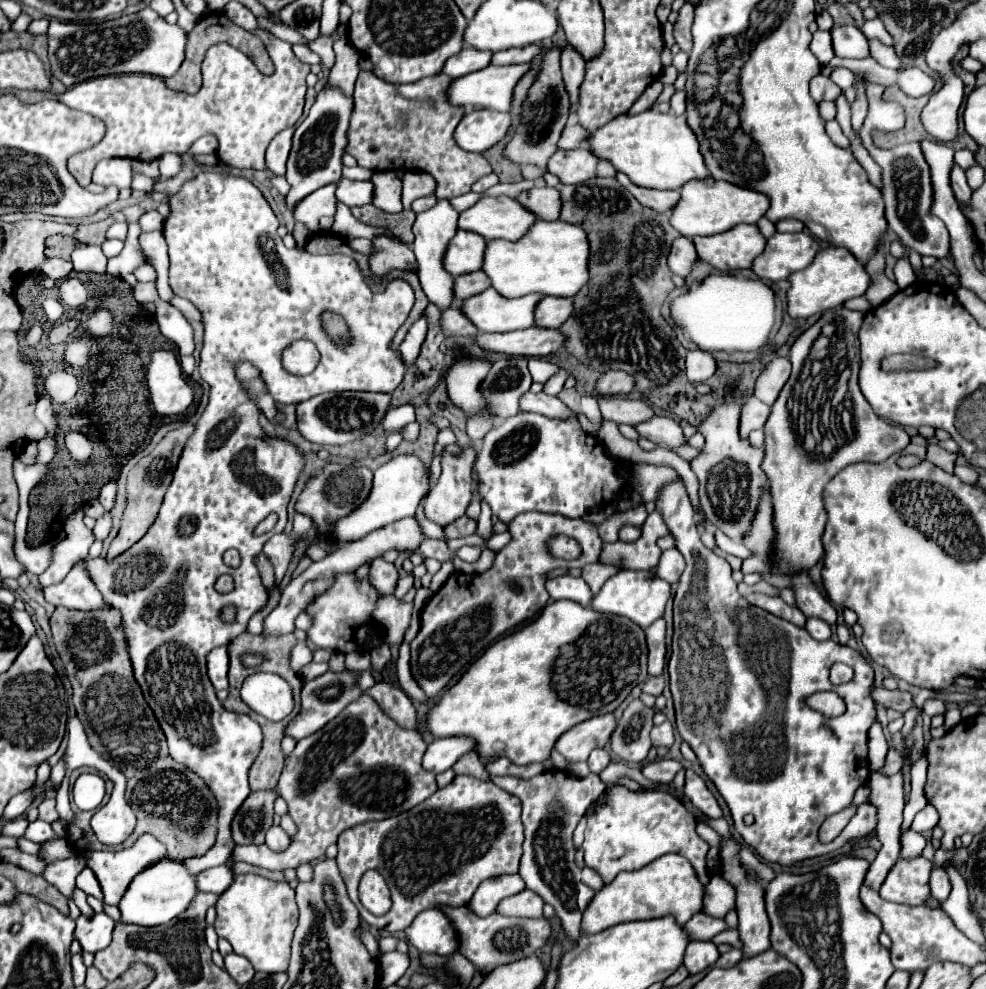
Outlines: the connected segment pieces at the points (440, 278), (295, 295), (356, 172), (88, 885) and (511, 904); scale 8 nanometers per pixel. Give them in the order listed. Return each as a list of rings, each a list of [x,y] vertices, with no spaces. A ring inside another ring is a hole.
[[[438,200],[438,204],[422,214],[418,214],[416,222],[414,222],[414,234],[416,240],[412,242],[412,250],[418,262],[418,276],[420,276],[420,284],[422,290],[426,292],[428,300],[438,306],[438,310],[446,310],[450,308],[450,304],[454,302],[454,276],[450,272],[446,272],[444,268],[444,254],[448,248],[448,242],[454,238],[458,230],[458,212],[450,206],[450,202],[446,200]]]
[[[230,172],[198,174],[196,178],[184,182],[184,186],[180,188],[178,194],[174,194],[174,196],[168,198],[168,206],[170,206],[170,214],[168,214],[168,218],[164,220],[164,238],[166,238],[166,242],[168,242],[168,252],[170,252],[170,288],[172,288],[178,296],[188,298],[188,300],[200,310],[200,314],[202,314],[202,324],[204,324],[204,348],[202,348],[202,354],[200,354],[200,366],[198,366],[198,370],[200,370],[202,378],[204,378],[204,380],[210,384],[210,388],[212,388],[212,390],[210,390],[210,402],[208,402],[206,412],[202,414],[200,422],[196,424],[196,432],[192,434],[192,438],[188,440],[188,444],[186,444],[186,448],[184,448],[184,452],[182,452],[182,456],[180,456],[178,468],[176,468],[176,472],[173,474],[173,480],[164,496],[162,508],[160,508],[160,514],[158,514],[158,520],[156,520],[156,524],[150,528],[150,532],[148,532],[142,540],[138,540],[138,544],[134,544],[130,550],[126,550],[124,556],[120,556],[120,558],[115,558],[109,562],[104,558],[88,558],[86,563],[88,574],[92,582],[96,584],[100,594],[102,594],[104,602],[106,602],[110,608],[114,608],[114,610],[118,610],[118,612],[122,614],[122,622],[124,622],[124,624],[122,624],[122,630],[124,630],[124,636],[126,636],[126,644],[128,644],[128,654],[130,654],[134,678],[136,678],[136,682],[140,684],[142,694],[144,694],[148,706],[154,710],[156,720],[160,722],[160,728],[162,728],[164,734],[166,734],[168,748],[170,748],[170,756],[172,756],[176,762],[180,762],[180,764],[188,766],[190,770],[194,770],[194,772],[212,788],[212,792],[214,792],[214,796],[216,796],[216,800],[218,800],[218,804],[220,804],[220,828],[218,828],[218,840],[216,840],[216,844],[210,848],[210,852],[208,852],[206,856],[196,858],[196,860],[186,860],[186,862],[184,862],[190,872],[196,872],[196,874],[198,874],[198,872],[202,872],[202,870],[206,870],[206,868],[220,866],[220,864],[226,864],[226,862],[228,862],[228,852],[232,850],[232,844],[234,844],[234,842],[230,840],[230,822],[232,822],[232,816],[236,814],[238,806],[240,806],[240,804],[248,798],[248,794],[250,794],[248,770],[250,770],[252,762],[256,760],[256,756],[258,756],[258,752],[260,752],[260,746],[262,746],[262,730],[260,730],[258,722],[254,722],[254,720],[252,720],[250,716],[246,716],[246,714],[238,714],[238,712],[228,712],[228,710],[224,710],[224,706],[222,706],[220,700],[216,698],[216,690],[214,690],[212,682],[208,680],[208,674],[206,674],[206,654],[208,654],[212,648],[216,648],[216,646],[228,644],[228,640],[232,640],[232,636],[238,636],[240,632],[244,632],[248,620],[250,620],[260,608],[266,606],[266,602],[268,602],[268,592],[266,592],[266,588],[264,588],[264,584],[262,584],[262,580],[260,580],[260,574],[258,574],[258,568],[256,568],[254,560],[256,560],[256,556],[262,552],[262,546],[266,544],[266,540],[268,540],[272,534],[278,534],[278,532],[284,530],[286,520],[288,520],[288,502],[290,502],[290,496],[292,496],[292,492],[294,492],[294,486],[296,486],[296,482],[298,482],[298,476],[302,474],[302,470],[304,470],[304,466],[306,466],[306,454],[304,454],[298,446],[294,446],[292,442],[288,442],[288,440],[284,440],[284,438],[276,438],[276,436],[266,436],[266,434],[264,434],[264,430],[262,430],[260,422],[258,422],[258,418],[260,418],[260,408],[258,408],[258,404],[250,398],[250,390],[248,390],[246,386],[242,386],[242,382],[238,380],[234,368],[236,368],[236,364],[240,364],[240,362],[250,362],[250,364],[258,370],[258,376],[260,376],[260,380],[264,382],[268,394],[272,394],[272,398],[274,398],[278,404],[298,404],[298,402],[304,402],[304,400],[314,398],[316,394],[324,394],[324,392],[344,392],[344,390],[392,392],[392,390],[402,382],[402,376],[404,376],[404,370],[406,370],[404,364],[410,366],[410,364],[416,360],[416,356],[420,354],[420,346],[422,346],[422,342],[424,342],[424,338],[426,338],[428,324],[426,324],[426,316],[420,316],[420,318],[410,326],[410,330],[408,330],[408,334],[406,334],[406,338],[404,338],[404,344],[398,346],[398,354],[400,354],[400,356],[396,356],[396,350],[390,350],[390,340],[394,338],[396,330],[404,324],[404,320],[408,318],[408,312],[410,312],[410,308],[412,308],[412,304],[414,304],[412,286],[410,286],[406,280],[396,278],[396,280],[386,282],[384,288],[374,290],[374,288],[366,282],[366,278],[362,276],[362,272],[360,272],[360,268],[358,268],[358,262],[356,262],[354,258],[350,258],[350,256],[344,256],[344,254],[312,256],[312,254],[308,254],[308,252],[300,252],[298,248],[288,250],[288,248],[282,244],[282,238],[280,238],[278,232],[276,232],[278,226],[280,226],[276,214],[272,212],[270,204],[268,204],[266,198],[262,196],[262,192],[260,192],[248,178],[244,178],[244,176],[234,176],[234,174],[230,174]],[[324,310],[332,310],[332,312],[338,312],[338,314],[344,316],[344,320],[348,322],[348,328],[350,328],[350,336],[352,336],[352,342],[350,342],[350,344],[334,344],[332,340],[328,340],[328,336],[326,336],[326,332],[322,330],[322,324],[320,324],[320,312],[324,312]],[[302,338],[316,344],[316,348],[318,348],[318,352],[320,352],[320,362],[318,362],[318,366],[316,366],[314,372],[310,372],[310,374],[306,374],[306,376],[294,376],[294,374],[290,374],[290,372],[286,372],[286,370],[282,368],[282,352],[284,352],[284,348],[288,348],[292,342],[302,340]],[[270,512],[276,512],[276,514],[278,514],[276,526],[272,528],[272,532],[262,534],[262,536],[256,536],[256,534],[254,534],[254,528],[256,528],[258,522],[262,522]],[[228,548],[236,548],[236,550],[242,554],[242,564],[240,564],[240,568],[230,568],[230,566],[226,566],[226,564],[222,562],[222,554],[224,554]],[[222,574],[230,574],[230,576],[234,578],[234,584],[236,584],[234,592],[230,592],[230,594],[218,594],[218,592],[214,590],[214,582],[216,582],[216,578],[222,576]],[[224,606],[234,606],[234,608],[236,608],[236,620],[234,620],[232,624],[226,624],[226,622],[222,622],[222,618],[218,618],[218,614],[220,614],[220,610],[222,610]]]
[[[344,168],[344,176],[352,178],[352,180],[370,180],[372,174],[374,172],[368,168]]]
[[[84,868],[84,870],[80,872],[80,876],[76,878],[76,886],[78,886],[82,892],[86,892],[86,894],[98,898],[98,900],[102,900],[100,884],[94,880],[94,874],[90,872],[90,868]]]
[[[524,890],[522,894],[516,894],[508,900],[500,902],[500,908],[496,912],[504,914],[504,916],[526,916],[526,918],[540,918],[542,916],[542,908],[544,908],[544,900],[540,900],[540,896],[532,890]]]

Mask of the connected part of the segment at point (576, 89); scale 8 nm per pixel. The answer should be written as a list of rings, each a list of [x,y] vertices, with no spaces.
[[[570,46],[562,50],[562,74],[564,74],[566,92],[570,96],[570,104],[574,112],[578,104],[578,96],[580,96],[580,84],[584,82],[584,74],[586,74],[586,64],[584,60],[580,60],[578,52]]]

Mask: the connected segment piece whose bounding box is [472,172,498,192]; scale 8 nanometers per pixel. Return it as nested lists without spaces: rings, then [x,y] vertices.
[[[492,172],[492,174],[488,174],[488,176],[482,176],[482,178],[472,186],[472,192],[484,192],[484,190],[488,190],[488,188],[494,186],[494,184],[498,184],[498,176]]]

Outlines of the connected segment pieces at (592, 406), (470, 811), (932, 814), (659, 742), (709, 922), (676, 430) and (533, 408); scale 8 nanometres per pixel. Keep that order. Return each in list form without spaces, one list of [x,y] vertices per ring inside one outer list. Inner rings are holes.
[[[582,394],[582,400],[580,400],[580,412],[586,414],[592,422],[598,422],[600,420],[600,410],[598,410],[598,402],[592,394]]]
[[[456,776],[446,788],[440,788],[428,800],[424,800],[422,804],[418,804],[416,808],[400,816],[380,820],[380,822],[360,824],[356,828],[342,832],[338,838],[336,864],[346,882],[352,902],[360,910],[360,916],[370,926],[376,926],[378,930],[386,930],[392,934],[392,932],[402,932],[404,928],[408,928],[412,920],[416,918],[416,914],[436,904],[442,904],[442,906],[468,904],[476,888],[480,886],[480,882],[484,882],[486,878],[516,874],[518,862],[522,856],[522,842],[524,842],[524,826],[520,820],[520,800],[492,782],[484,782],[474,776]],[[366,870],[378,870],[386,878],[388,886],[392,888],[394,904],[380,918],[370,914],[359,900],[358,886]]]
[[[928,804],[924,810],[920,810],[912,822],[912,828],[916,832],[926,832],[926,830],[932,830],[934,826],[938,824],[938,812],[932,804]]]
[[[666,720],[664,724],[652,728],[650,732],[650,738],[652,738],[652,746],[654,748],[660,748],[660,746],[666,746],[670,748],[674,744],[674,734],[672,734],[672,724]]]
[[[698,912],[694,914],[688,922],[686,922],[686,928],[690,932],[690,936],[694,936],[694,940],[712,940],[716,934],[728,930],[728,924],[720,918],[712,918],[704,912]]]
[[[654,416],[652,420],[638,424],[636,430],[640,436],[652,440],[654,444],[662,442],[668,448],[678,448],[678,446],[686,444],[680,424],[670,416]]]
[[[526,392],[522,398],[520,398],[520,408],[524,412],[540,412],[544,416],[568,416],[570,410],[564,402],[560,402],[556,396],[548,396],[546,392]]]

